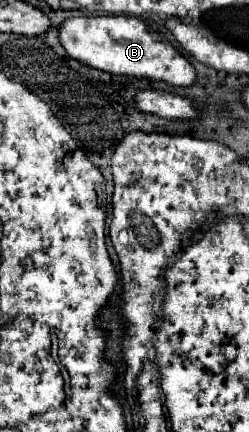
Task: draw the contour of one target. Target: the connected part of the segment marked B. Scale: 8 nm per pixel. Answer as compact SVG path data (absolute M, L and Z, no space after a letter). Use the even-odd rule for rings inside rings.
M79 16L67 20L59 28L59 38L63 48L75 58L91 68L111 72L111 74L129 74L135 78L149 78L159 82L169 82L173 86L191 86L195 82L195 68L191 62L173 46L163 40L157 40L151 28L129 16Z

